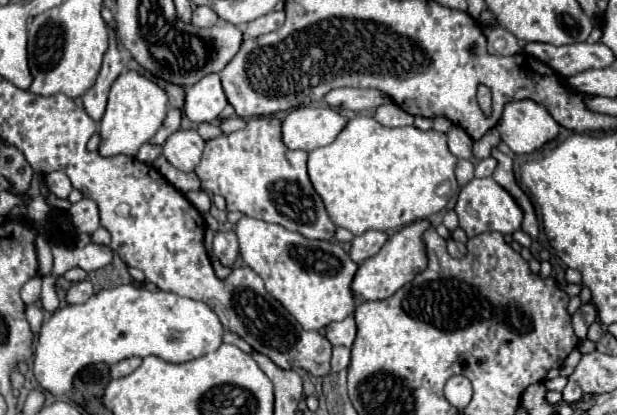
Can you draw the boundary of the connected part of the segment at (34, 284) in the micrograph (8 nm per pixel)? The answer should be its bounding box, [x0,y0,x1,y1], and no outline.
[21,276,41,304]

